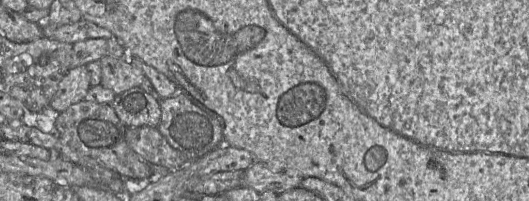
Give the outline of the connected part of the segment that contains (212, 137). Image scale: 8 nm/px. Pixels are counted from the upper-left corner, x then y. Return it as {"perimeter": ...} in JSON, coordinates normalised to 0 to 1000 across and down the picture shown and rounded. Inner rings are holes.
{"perimeter":[[[336,458],[321,488],[302,498],[304,587],[301,657],[316,706],[357,796],[376,791],[422,721],[422,657],[410,592],[365,507],[352,458]]]}

